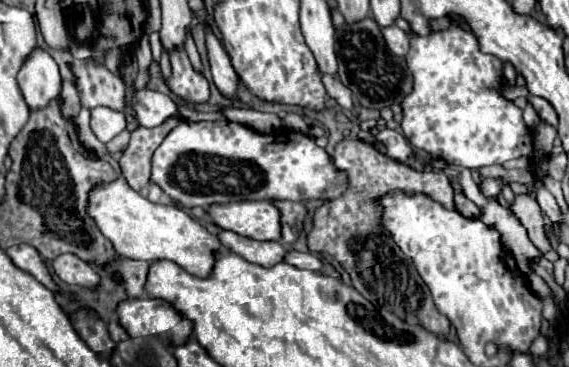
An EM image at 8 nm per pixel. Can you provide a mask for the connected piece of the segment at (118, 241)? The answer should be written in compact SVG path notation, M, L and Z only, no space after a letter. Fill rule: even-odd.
M119 176L115 182L101 184L89 194L89 214L97 222L99 230L107 240L111 240L113 248L129 260L171 260L179 264L183 270L191 272L193 276L211 276L211 268L215 268L215 252L219 252L223 246L219 244L219 238L211 234L207 228L203 228L195 218L191 218L183 208L177 206L161 206L153 204L135 190L127 186L127 182Z

